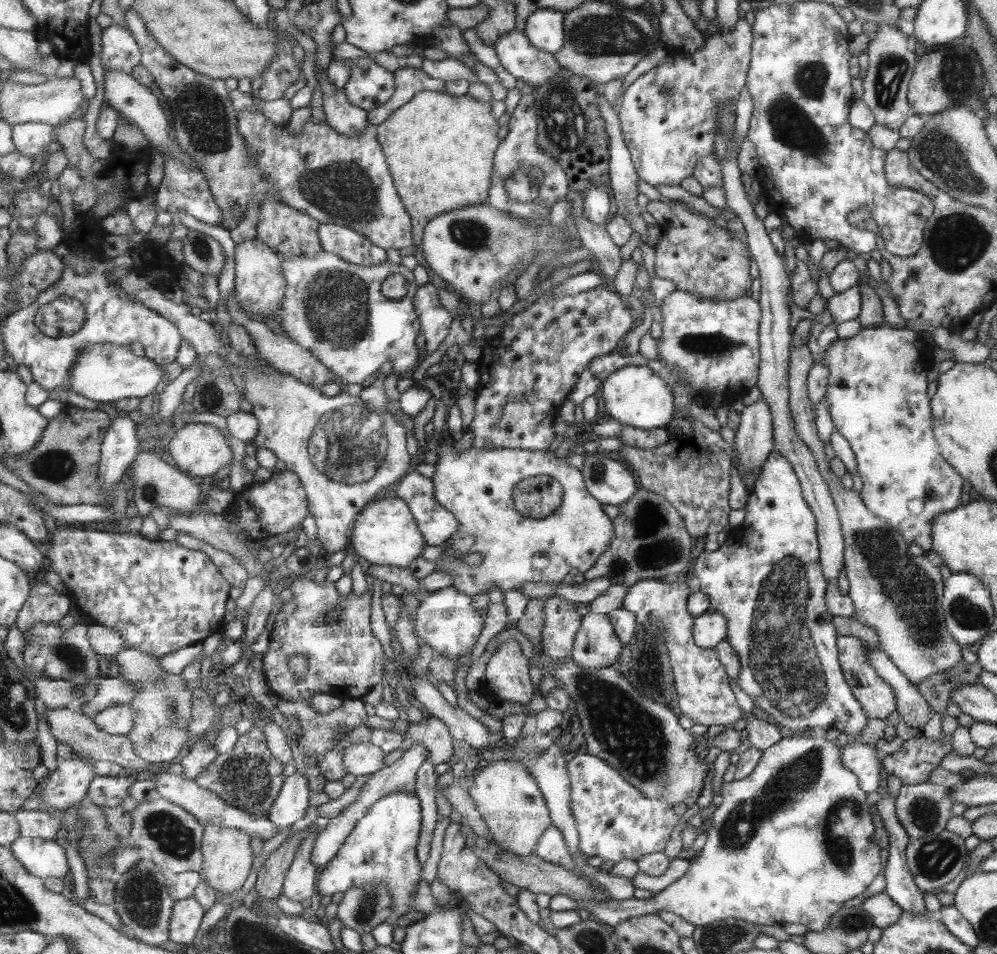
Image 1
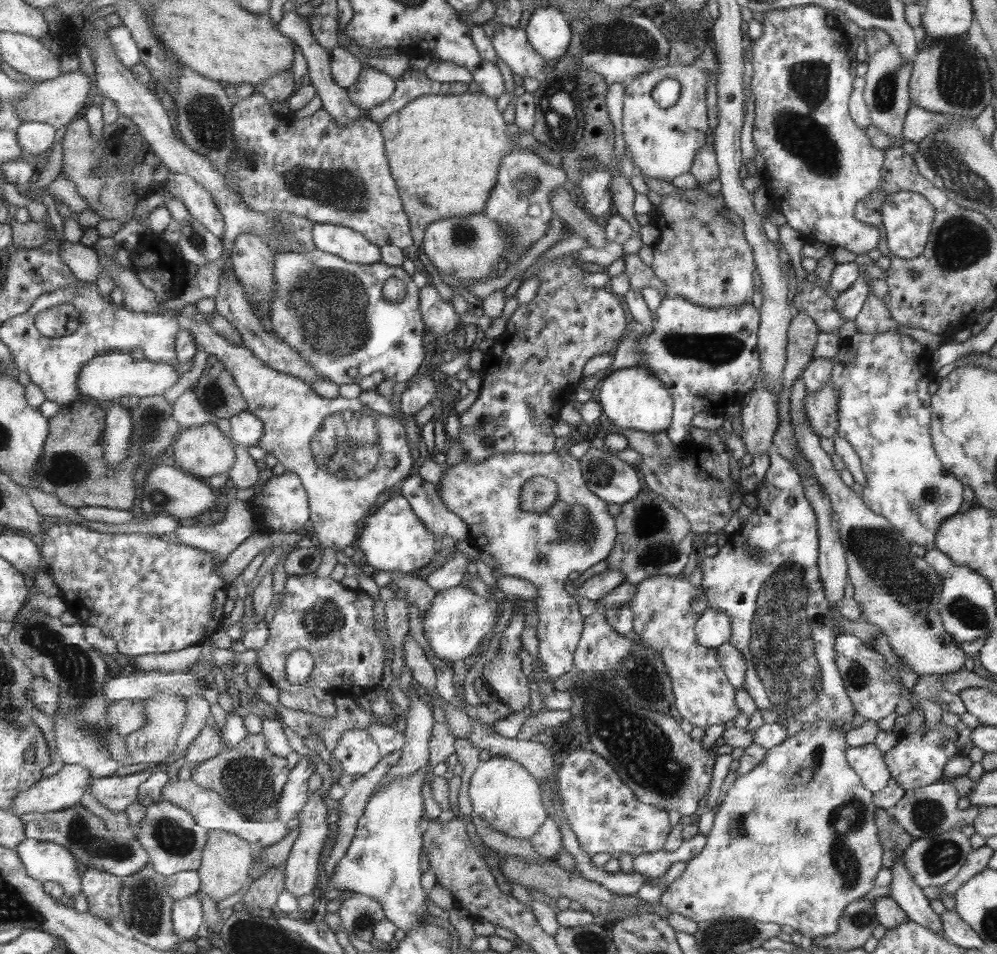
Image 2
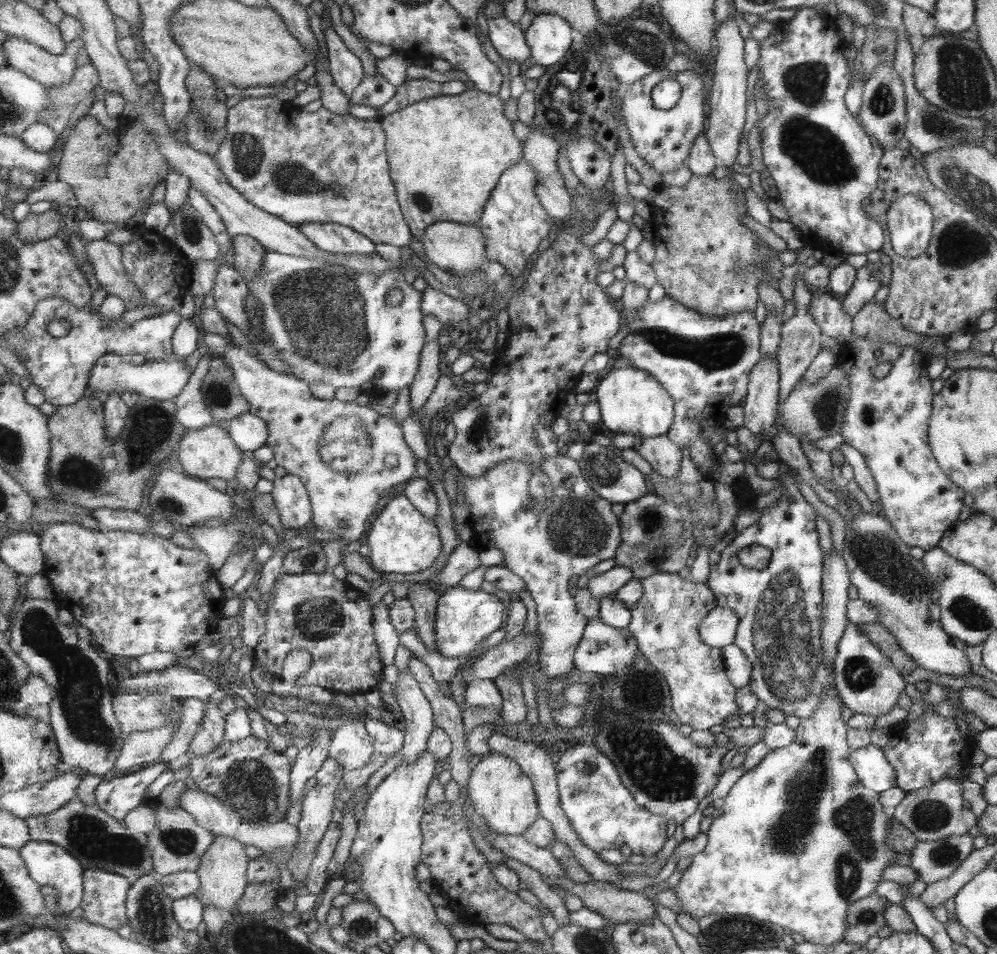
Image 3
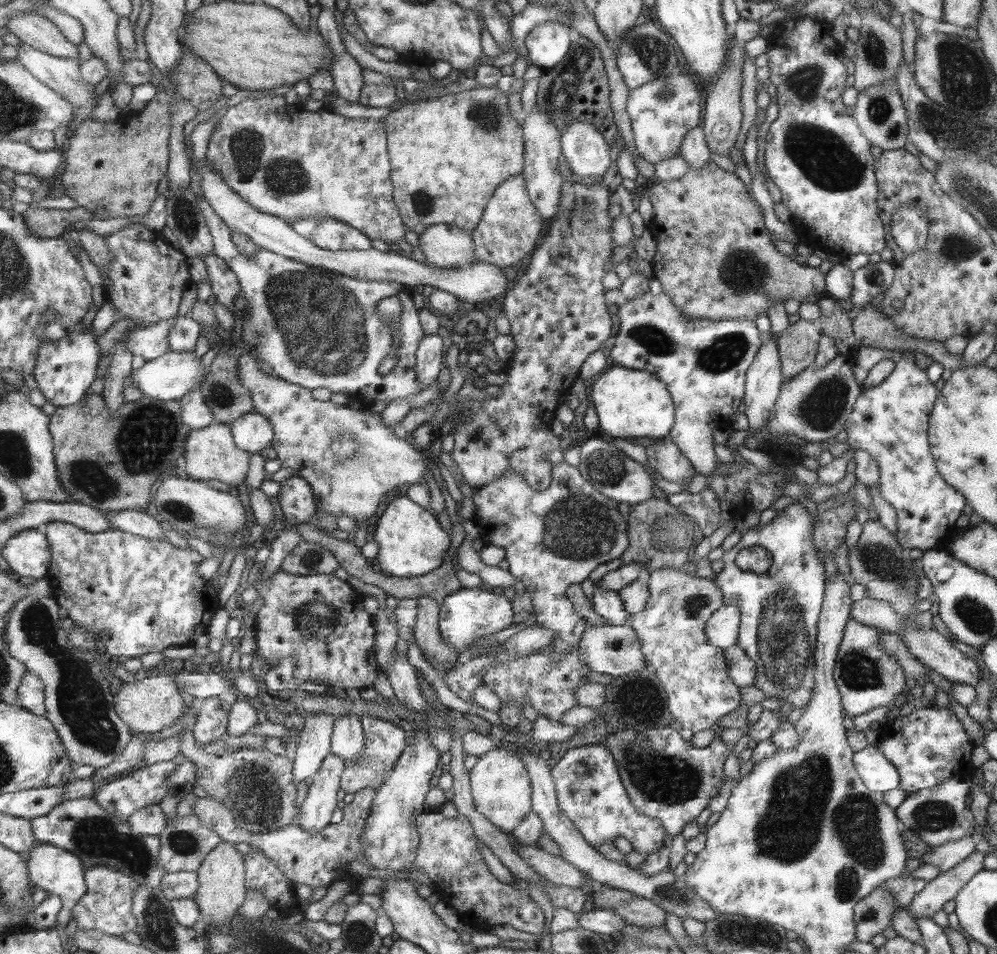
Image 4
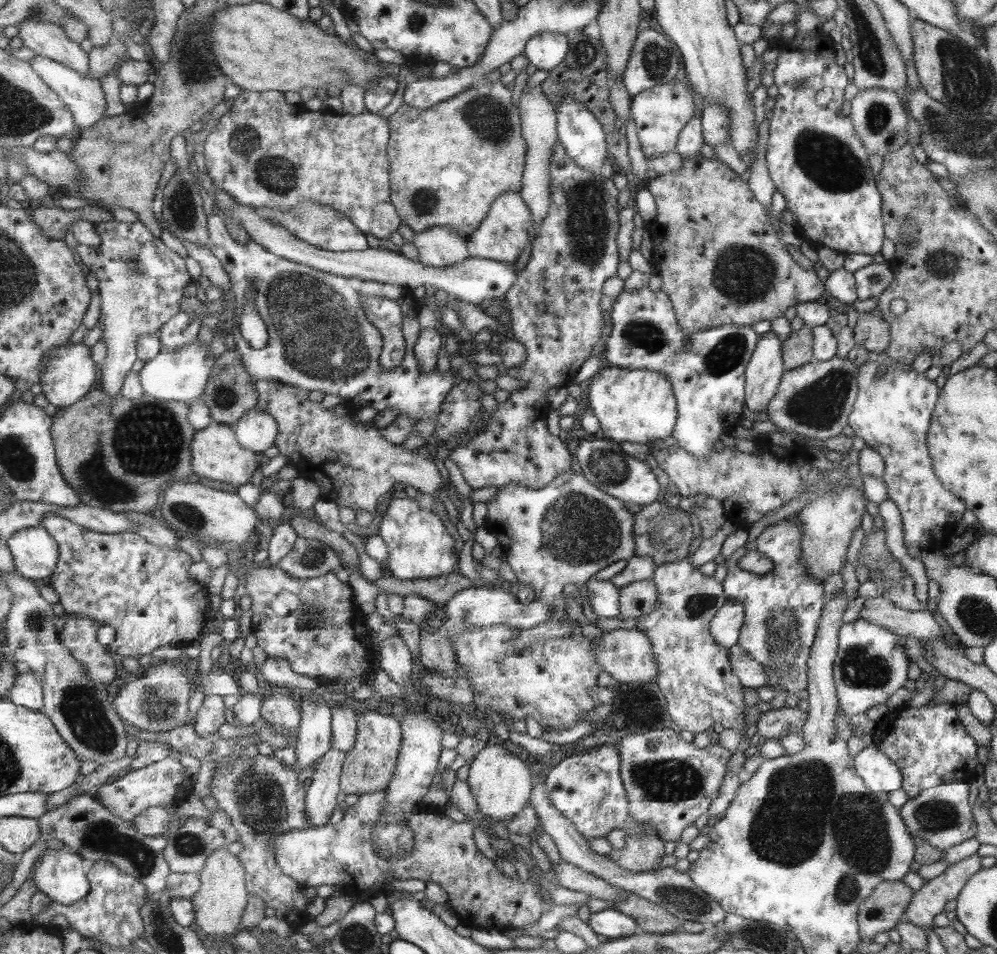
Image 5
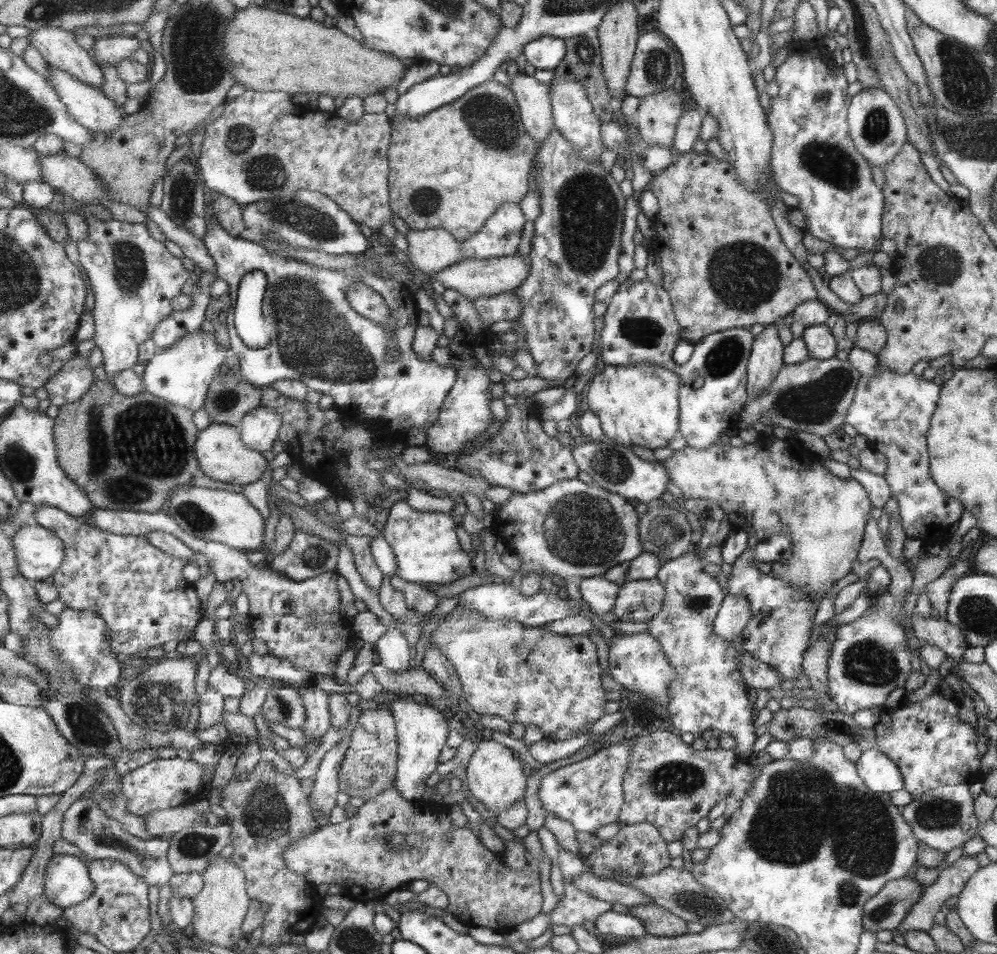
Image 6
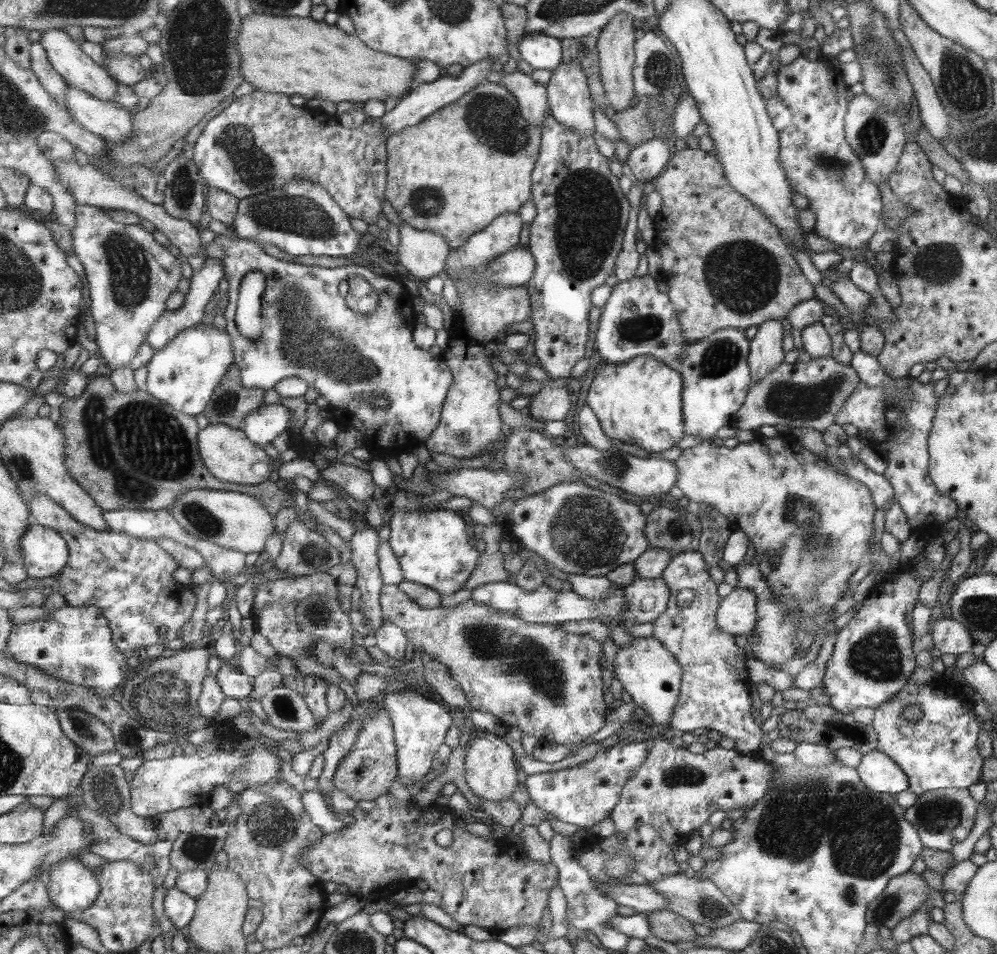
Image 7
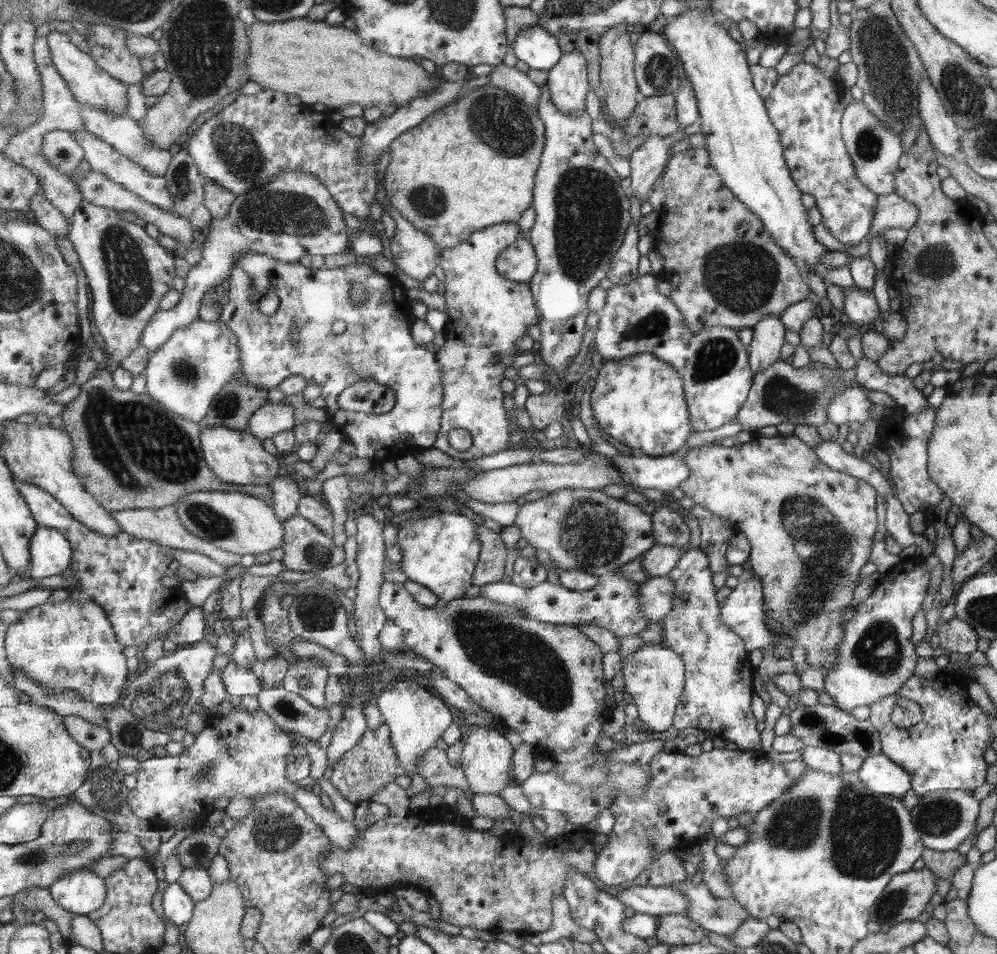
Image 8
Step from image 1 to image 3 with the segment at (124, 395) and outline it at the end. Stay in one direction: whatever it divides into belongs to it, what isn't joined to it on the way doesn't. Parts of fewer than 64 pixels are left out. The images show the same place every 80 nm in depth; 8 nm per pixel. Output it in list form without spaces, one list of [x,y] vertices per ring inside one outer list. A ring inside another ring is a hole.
[[[109,353],[97,360],[88,386],[94,391],[99,390],[99,392],[103,392],[102,394],[106,393],[107,396],[112,392],[120,392],[121,395],[126,392],[135,392],[142,399],[175,400],[176,396],[179,396],[184,390],[189,379],[192,378],[192,374],[193,372],[191,373],[185,365],[185,361],[176,354],[165,359],[146,360],[143,364],[135,365],[131,364],[129,357]]]

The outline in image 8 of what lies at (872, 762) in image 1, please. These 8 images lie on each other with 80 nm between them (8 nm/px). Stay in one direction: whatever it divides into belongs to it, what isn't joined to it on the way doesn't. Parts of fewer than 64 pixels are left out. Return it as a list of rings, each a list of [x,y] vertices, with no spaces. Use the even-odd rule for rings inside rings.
[[[883,753],[862,759],[857,777],[870,791],[900,798],[911,790],[911,780],[894,761]]]

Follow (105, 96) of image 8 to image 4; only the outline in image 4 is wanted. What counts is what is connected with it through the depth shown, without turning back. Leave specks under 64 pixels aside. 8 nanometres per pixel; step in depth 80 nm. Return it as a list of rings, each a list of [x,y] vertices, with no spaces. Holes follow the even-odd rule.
[[[21,12],[11,16],[7,22],[7,29],[15,34],[23,44],[29,44],[45,54],[61,58],[73,58],[79,60],[77,45],[71,44],[57,24],[53,24],[49,18],[35,12]]]

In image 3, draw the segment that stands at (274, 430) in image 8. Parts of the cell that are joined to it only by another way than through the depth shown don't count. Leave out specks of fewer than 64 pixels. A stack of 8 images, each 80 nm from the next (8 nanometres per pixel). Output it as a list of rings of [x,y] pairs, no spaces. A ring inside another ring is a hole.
[[[245,413],[229,421],[228,431],[238,447],[245,453],[265,445],[269,438],[268,424],[255,414]]]

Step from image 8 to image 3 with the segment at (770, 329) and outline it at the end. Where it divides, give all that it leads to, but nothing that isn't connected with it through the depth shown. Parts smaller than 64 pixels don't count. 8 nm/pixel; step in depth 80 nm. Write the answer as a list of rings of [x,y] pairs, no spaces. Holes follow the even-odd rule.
[[[771,356],[760,357],[748,376],[748,395],[742,407],[743,426],[751,434],[766,434],[774,426],[779,402],[779,364]]]

